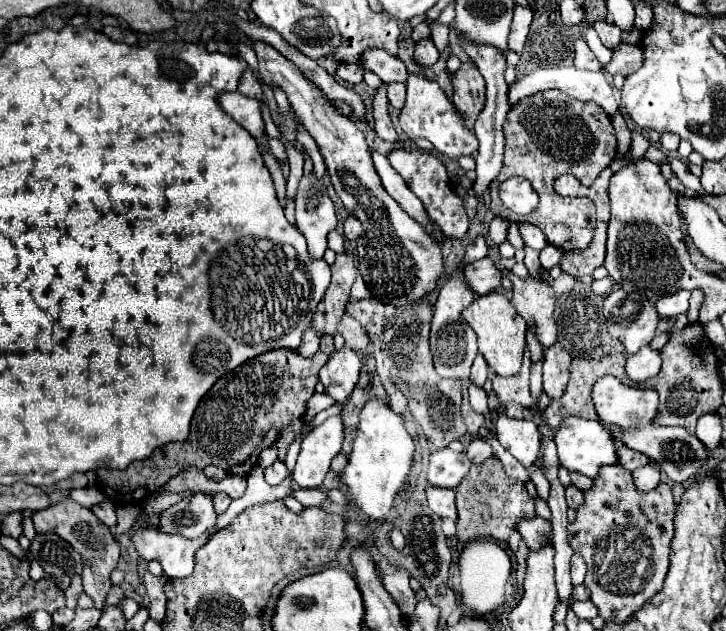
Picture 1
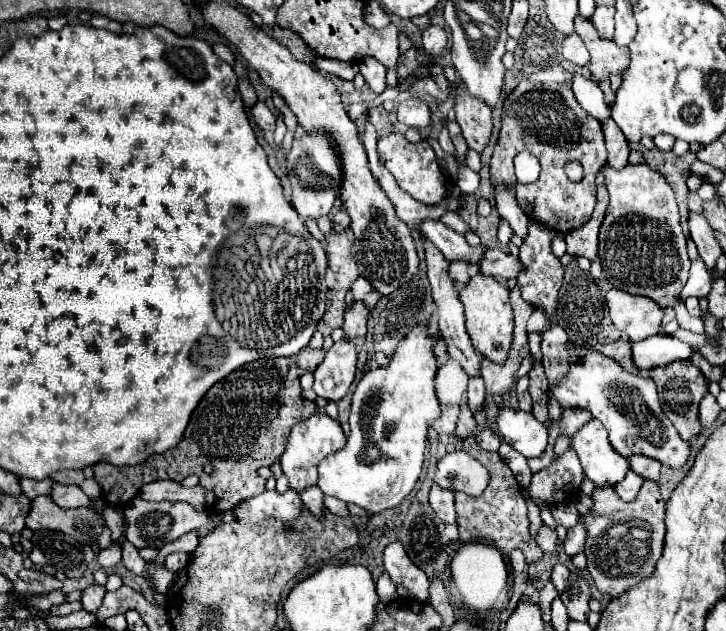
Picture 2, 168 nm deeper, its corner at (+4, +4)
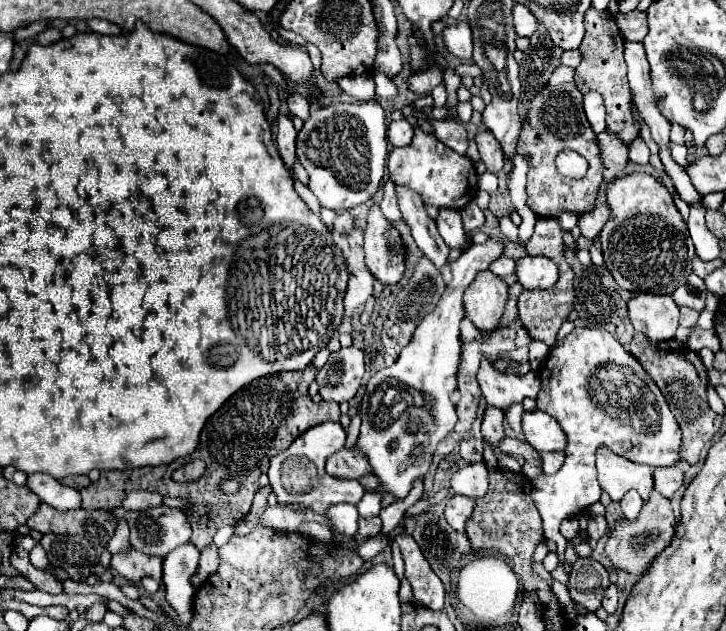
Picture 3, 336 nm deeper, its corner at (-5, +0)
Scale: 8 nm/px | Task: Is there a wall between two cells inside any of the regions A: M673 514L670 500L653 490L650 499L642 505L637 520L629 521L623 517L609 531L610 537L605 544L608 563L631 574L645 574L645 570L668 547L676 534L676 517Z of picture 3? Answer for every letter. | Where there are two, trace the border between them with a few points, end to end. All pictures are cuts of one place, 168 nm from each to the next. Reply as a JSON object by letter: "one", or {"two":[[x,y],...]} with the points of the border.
{"A":"one"}

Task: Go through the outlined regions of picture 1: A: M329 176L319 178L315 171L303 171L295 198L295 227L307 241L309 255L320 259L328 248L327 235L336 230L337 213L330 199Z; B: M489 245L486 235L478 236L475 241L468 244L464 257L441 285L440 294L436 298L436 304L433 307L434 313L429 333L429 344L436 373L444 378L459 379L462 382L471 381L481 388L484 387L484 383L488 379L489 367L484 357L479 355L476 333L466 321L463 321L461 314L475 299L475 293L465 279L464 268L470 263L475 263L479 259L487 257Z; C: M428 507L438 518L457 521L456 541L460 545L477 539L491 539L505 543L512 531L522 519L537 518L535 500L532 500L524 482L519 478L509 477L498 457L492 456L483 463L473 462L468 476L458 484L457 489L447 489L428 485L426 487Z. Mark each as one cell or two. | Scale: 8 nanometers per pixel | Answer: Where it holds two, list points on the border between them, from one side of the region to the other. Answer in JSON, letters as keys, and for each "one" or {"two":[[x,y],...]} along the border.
{"A":"one","B":{"two":[[478,355],[471,362],[468,380]]},"C":{"two":[[455,489],[454,501],[457,520]]}}

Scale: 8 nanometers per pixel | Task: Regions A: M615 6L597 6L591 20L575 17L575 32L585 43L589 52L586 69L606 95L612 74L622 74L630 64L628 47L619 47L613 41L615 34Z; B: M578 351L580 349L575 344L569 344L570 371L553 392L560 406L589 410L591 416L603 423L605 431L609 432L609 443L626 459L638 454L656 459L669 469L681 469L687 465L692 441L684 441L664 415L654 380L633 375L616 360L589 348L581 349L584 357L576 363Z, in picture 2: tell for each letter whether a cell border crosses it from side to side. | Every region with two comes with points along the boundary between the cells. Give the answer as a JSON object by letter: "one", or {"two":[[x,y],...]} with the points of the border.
{"A":{"two":[[591,20],[590,22],[599,36],[612,40]]},"B":"one"}

